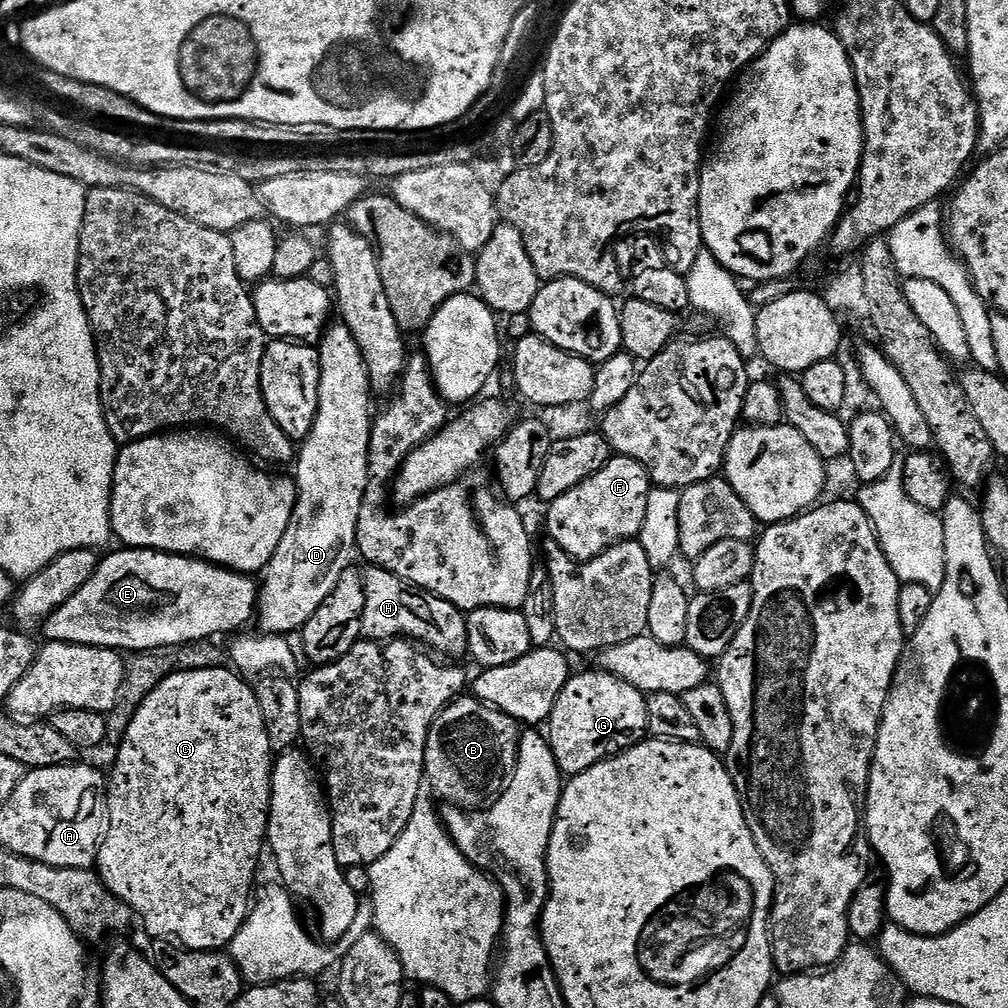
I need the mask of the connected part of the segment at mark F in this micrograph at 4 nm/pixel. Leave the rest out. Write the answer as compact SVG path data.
M613 455L612 460L598 470L598 474L586 478L586 482L574 486L574 490L568 490L562 498L547 505L551 543L573 560L583 562L598 558L623 540L639 537L646 522L646 504L653 487L642 462Z

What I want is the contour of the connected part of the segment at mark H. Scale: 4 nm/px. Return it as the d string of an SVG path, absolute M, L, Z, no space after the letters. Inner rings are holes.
M369 567L367 571L363 573L366 606L360 630L369 641L387 642L403 638L452 662L460 662L468 656L468 621L465 613L450 602L407 584L402 578L390 574L390 570Z

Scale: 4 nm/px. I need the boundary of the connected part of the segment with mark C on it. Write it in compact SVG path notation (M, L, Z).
M231 667L211 668L210 670L190 670L189 672L175 672L170 678L166 678L159 684L154 691L146 698L146 702L142 702L142 706L138 706L138 714L134 714L134 718L130 722L130 730L126 730L126 738L115 749L116 765L112 768L112 776L106 780L106 795L108 797L108 818L104 830L104 838L100 842L100 849L96 855L95 871L100 874L100 881L108 888L110 892L118 897L123 904L129 908L144 923L144 928L149 932L152 938L171 938L173 941L179 942L185 948L191 948L194 952L214 952L224 950L231 945L234 937L238 934L238 930L244 925L244 921L248 919L250 911L250 900L248 904L248 895L252 892L252 883L256 880L256 867L260 864L260 851L265 851L266 837L268 834L268 811L272 805L272 766L274 763L274 753L270 746L270 738L266 734L266 722L262 722L262 710L258 710L258 698L256 697L256 689L245 677L237 674Z

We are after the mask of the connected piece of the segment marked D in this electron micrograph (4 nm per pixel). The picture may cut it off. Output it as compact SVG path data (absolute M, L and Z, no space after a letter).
M336 322L325 331L324 335L318 341L318 351L320 353L320 397L318 398L318 414L314 418L314 426L310 430L308 437L302 441L298 448L298 455L294 461L294 479L296 482L296 509L292 515L290 526L286 530L286 534L282 538L282 542L278 542L278 550L274 554L274 558L268 567L262 573L262 583L258 588L258 624L260 620L259 631L270 636L282 636L285 634L299 633L304 627L304 623L314 614L314 610L318 610L318 606L322 606L322 602L326 602L326 598L334 590L334 586L338 586L338 578L353 563L356 551L356 531L358 530L358 514L362 510L362 498L366 494L366 486L368 485L368 447L370 446L370 434L372 433L372 422L374 419L374 408L372 412L372 399L374 393L372 391L372 383L368 377L366 370L366 362L362 358L362 350L358 346L358 342L354 342L354 334L350 334L350 330L343 322Z

